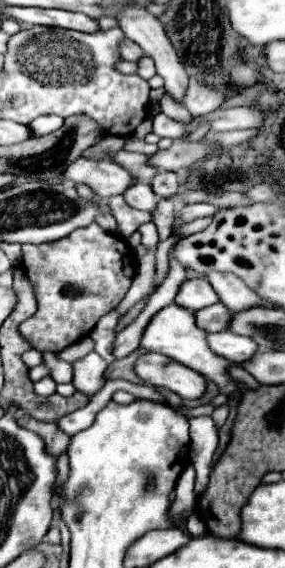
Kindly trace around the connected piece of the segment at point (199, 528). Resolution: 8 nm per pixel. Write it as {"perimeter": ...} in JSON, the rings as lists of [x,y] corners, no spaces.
{"perimeter":[[[193,514],[188,518],[186,528],[193,537],[202,536],[207,531],[206,524],[197,514]]]}

